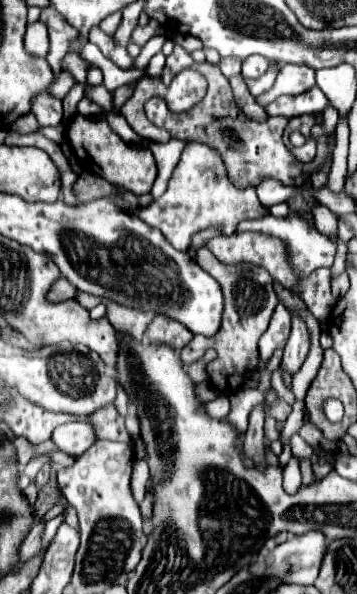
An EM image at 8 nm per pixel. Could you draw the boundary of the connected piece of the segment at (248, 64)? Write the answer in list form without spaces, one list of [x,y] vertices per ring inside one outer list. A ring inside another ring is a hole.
[[[248,56],[243,60],[243,76],[245,78],[259,78],[263,66],[267,66],[267,58],[263,56]]]

